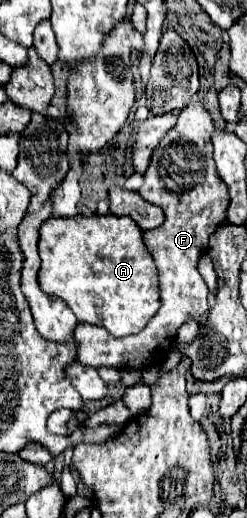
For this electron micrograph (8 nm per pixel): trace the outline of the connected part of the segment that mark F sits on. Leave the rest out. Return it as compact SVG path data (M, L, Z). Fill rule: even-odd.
M192 100L178 116L176 128L172 128L160 146L154 150L152 162L144 174L144 186L140 196L150 204L164 210L166 220L156 230L144 232L144 242L154 256L160 278L160 312L148 322L148 326L132 336L112 338L100 326L80 322L74 330L74 340L78 344L78 360L86 366L108 366L108 368L132 368L146 370L160 366L174 340L176 330L188 320L204 320L208 312L208 286L198 272L198 260L208 250L208 238L218 226L226 222L228 208L228 188L220 184L216 176L216 166L212 160L212 132L214 124L202 102Z

